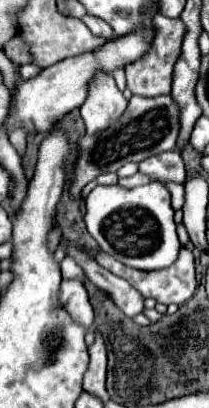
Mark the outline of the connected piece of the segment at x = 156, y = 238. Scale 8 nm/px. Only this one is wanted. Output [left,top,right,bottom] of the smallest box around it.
[84,181,182,271]

